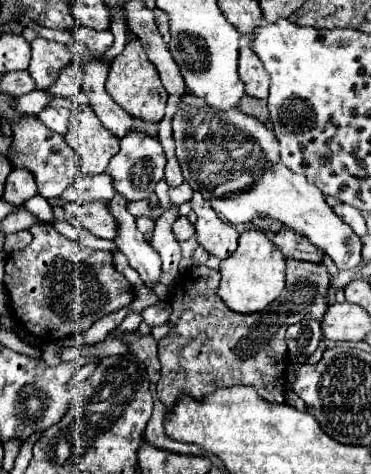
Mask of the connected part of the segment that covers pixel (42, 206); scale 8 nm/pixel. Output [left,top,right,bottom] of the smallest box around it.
[24,195,66,235]

